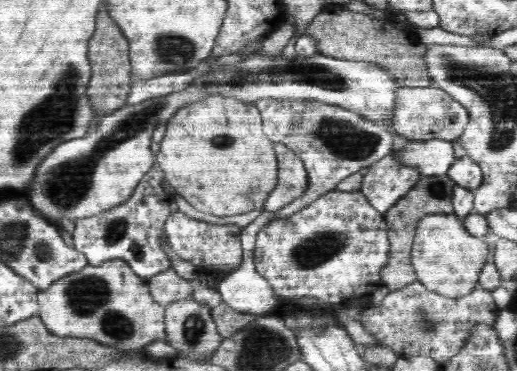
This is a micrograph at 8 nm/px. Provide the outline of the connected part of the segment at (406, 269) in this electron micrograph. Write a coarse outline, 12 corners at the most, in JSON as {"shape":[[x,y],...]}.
{"shape":[[448,175],[421,177],[384,213],[390,291],[417,281],[414,228],[421,216],[453,214]]}

